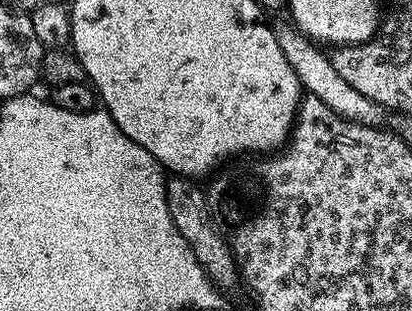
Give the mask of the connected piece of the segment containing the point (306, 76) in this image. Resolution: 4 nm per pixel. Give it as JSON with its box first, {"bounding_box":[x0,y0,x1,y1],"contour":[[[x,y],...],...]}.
{"bounding_box":[274,22,387,126],"contour":[[[287,22],[284,24],[276,23],[274,29],[278,45],[282,53],[285,54],[285,60],[289,62],[291,71],[297,74],[299,83],[308,95],[321,99],[321,102],[325,102],[338,116],[345,117],[347,120],[373,126],[384,123],[383,118],[387,116],[386,109],[363,94],[357,93],[357,90],[354,90],[349,82],[345,82],[337,75],[330,57],[318,43],[308,39],[294,25]]]}

